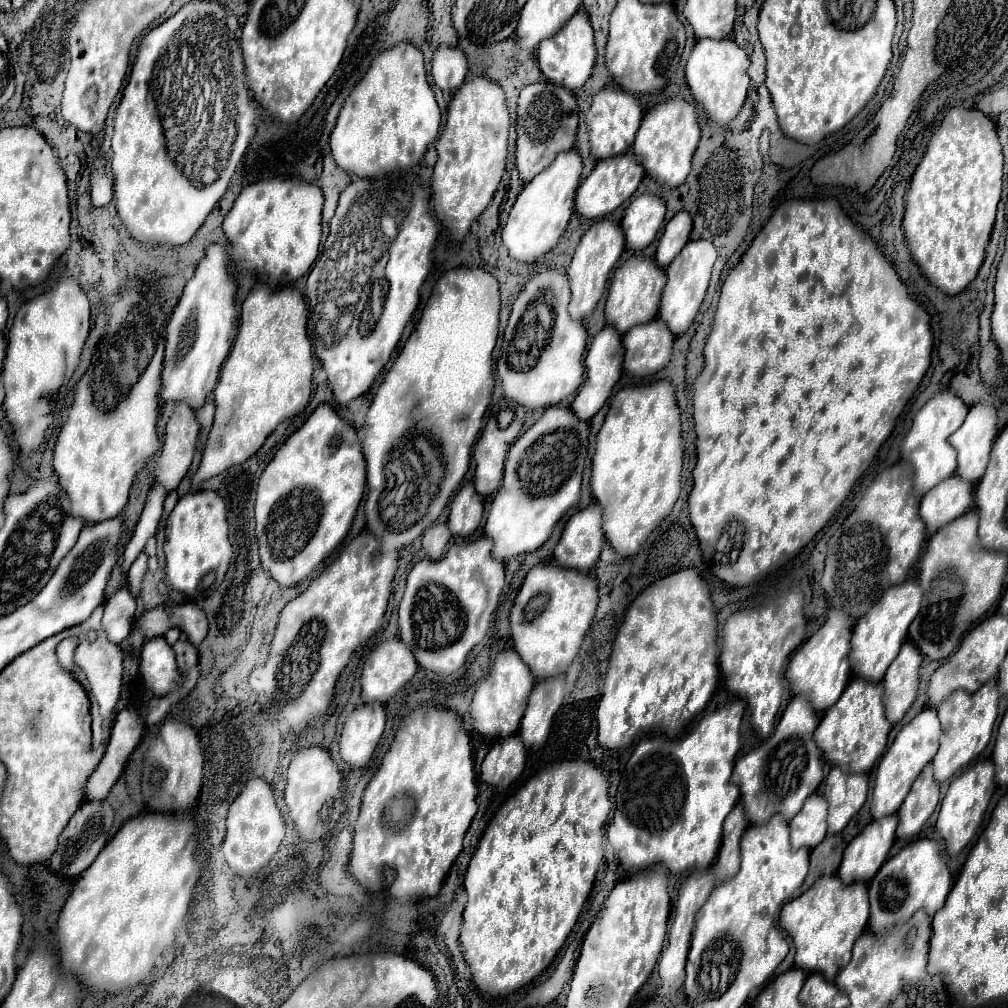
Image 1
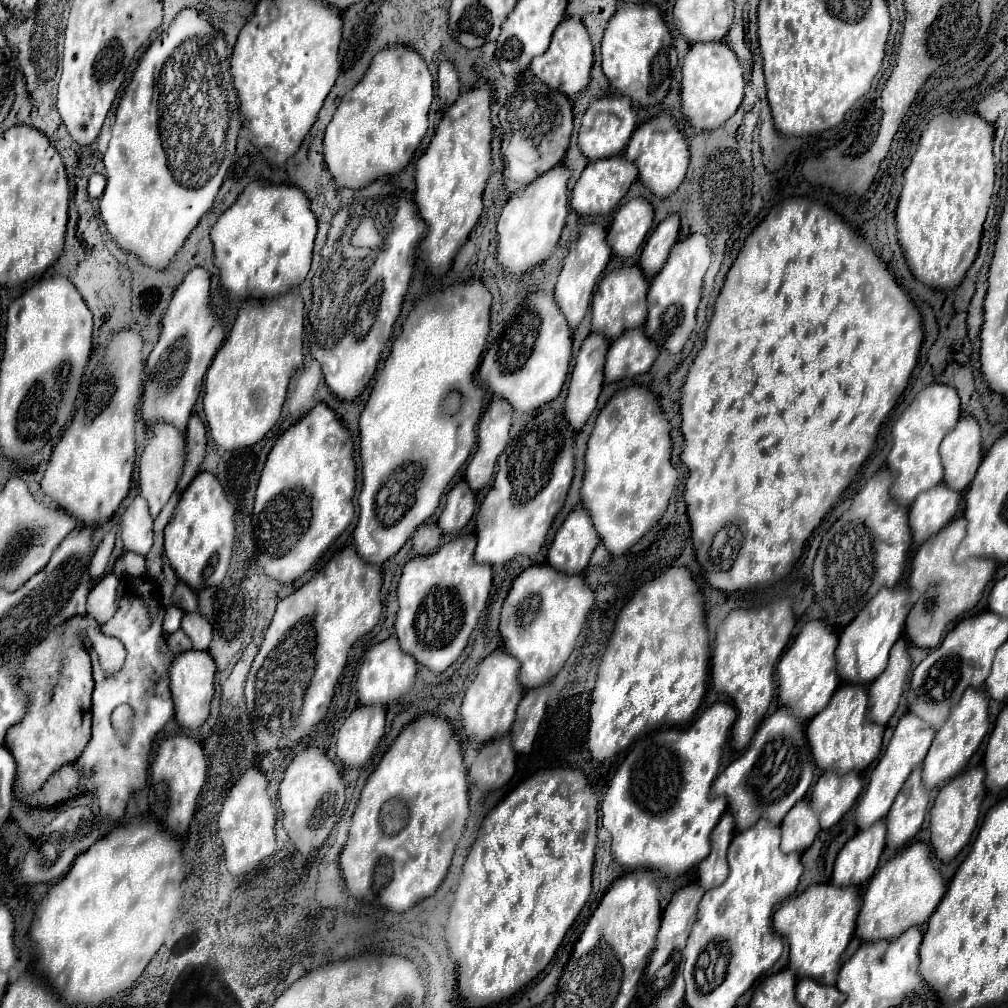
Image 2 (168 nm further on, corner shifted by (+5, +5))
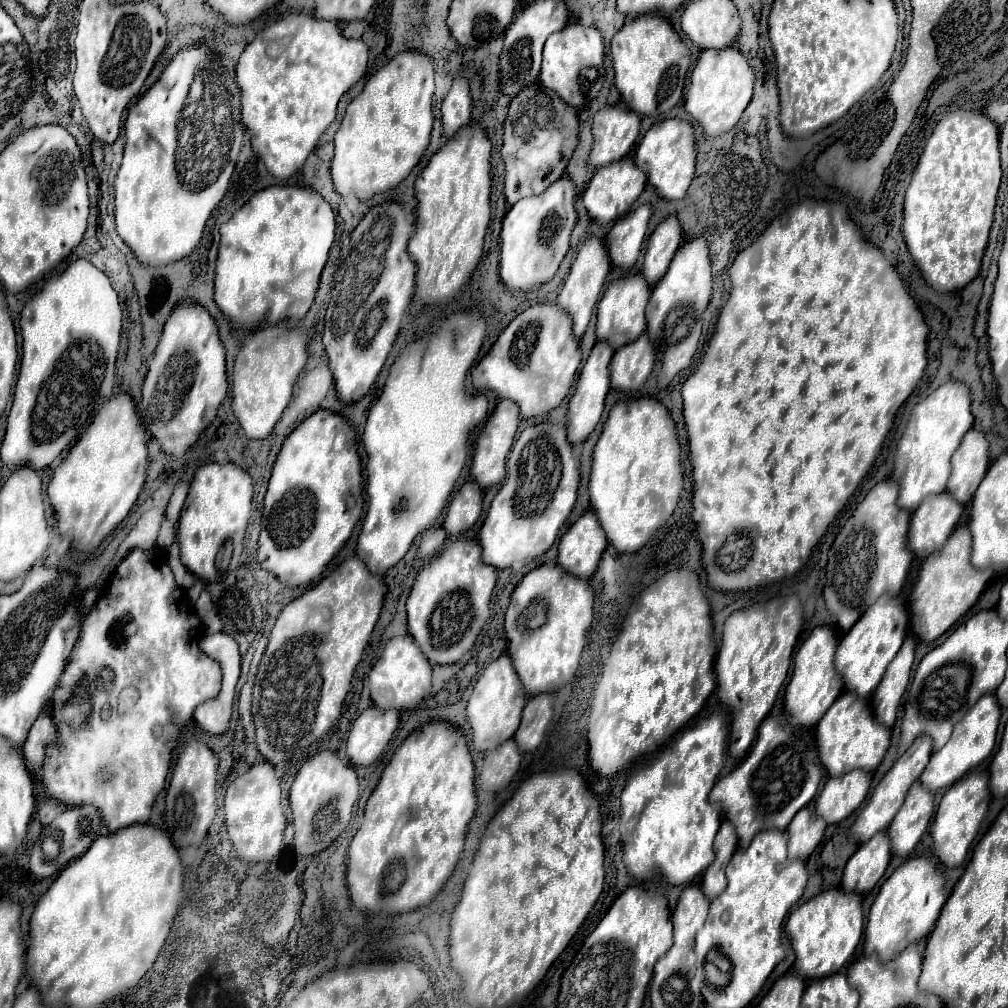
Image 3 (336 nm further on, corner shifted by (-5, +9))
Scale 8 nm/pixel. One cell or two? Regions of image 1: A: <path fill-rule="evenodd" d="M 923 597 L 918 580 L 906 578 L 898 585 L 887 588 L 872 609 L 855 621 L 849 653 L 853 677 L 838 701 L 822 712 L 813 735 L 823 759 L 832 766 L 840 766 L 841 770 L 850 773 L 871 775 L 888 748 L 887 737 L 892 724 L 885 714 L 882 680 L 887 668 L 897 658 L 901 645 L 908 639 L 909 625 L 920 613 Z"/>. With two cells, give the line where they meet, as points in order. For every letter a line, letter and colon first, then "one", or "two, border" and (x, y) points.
A: two, border (853, 676), (856, 675), (866, 680), (881, 682)

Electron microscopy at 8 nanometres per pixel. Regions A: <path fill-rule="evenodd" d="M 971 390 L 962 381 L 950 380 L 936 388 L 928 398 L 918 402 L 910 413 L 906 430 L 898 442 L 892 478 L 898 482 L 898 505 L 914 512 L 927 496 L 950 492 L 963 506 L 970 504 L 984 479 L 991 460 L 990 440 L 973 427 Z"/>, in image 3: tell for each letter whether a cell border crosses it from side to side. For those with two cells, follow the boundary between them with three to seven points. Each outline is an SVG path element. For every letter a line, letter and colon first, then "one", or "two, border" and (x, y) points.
A: two, border (973, 427), (961, 438), (951, 456), (950, 473), (946, 484), (947, 490)

